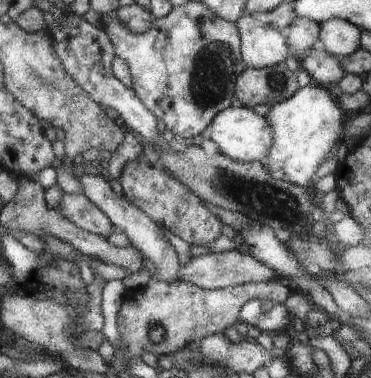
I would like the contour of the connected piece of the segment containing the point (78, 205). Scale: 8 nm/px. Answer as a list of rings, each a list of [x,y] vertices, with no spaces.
[[[66,193],[62,198],[60,210],[74,224],[107,239],[119,231],[110,216],[100,206],[94,204],[89,196]]]

